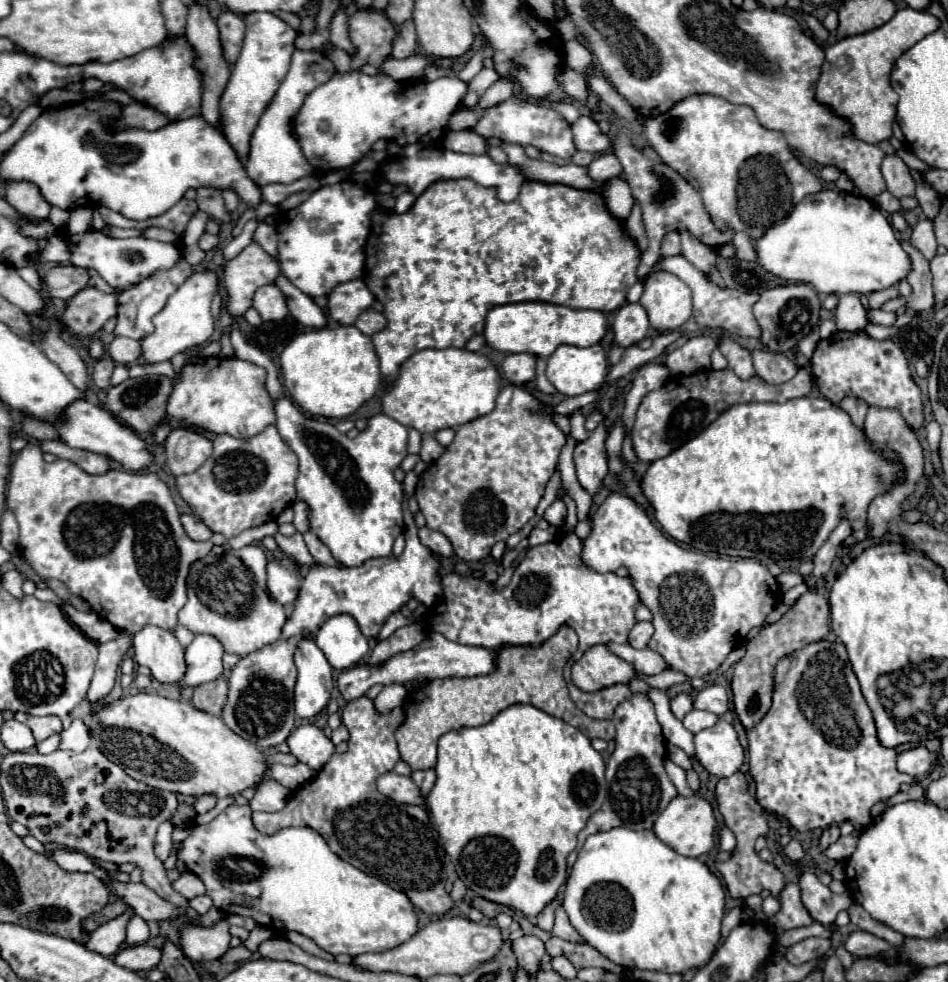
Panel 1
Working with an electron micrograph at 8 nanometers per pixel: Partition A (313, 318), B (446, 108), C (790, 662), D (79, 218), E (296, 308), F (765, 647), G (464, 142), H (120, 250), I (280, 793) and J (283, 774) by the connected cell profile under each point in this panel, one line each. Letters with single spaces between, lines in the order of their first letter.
A E
B
C
D
F
G
H
I
J

